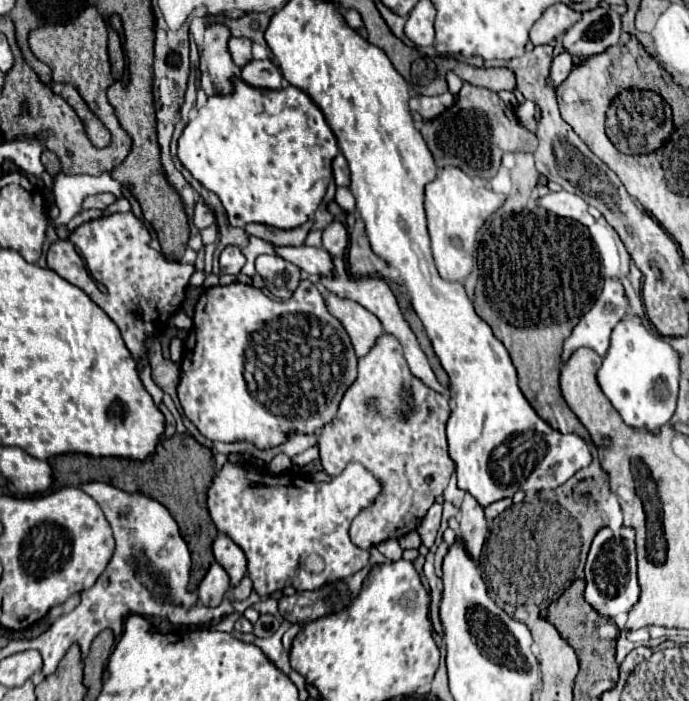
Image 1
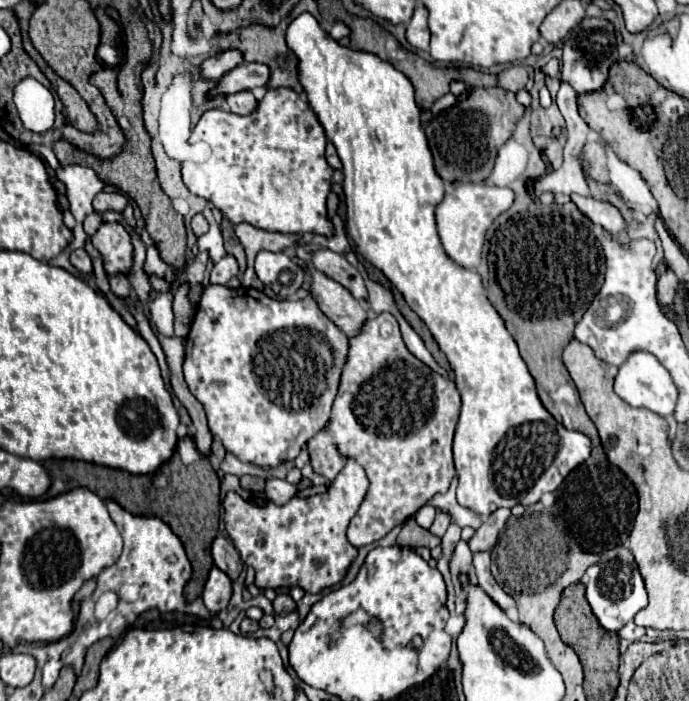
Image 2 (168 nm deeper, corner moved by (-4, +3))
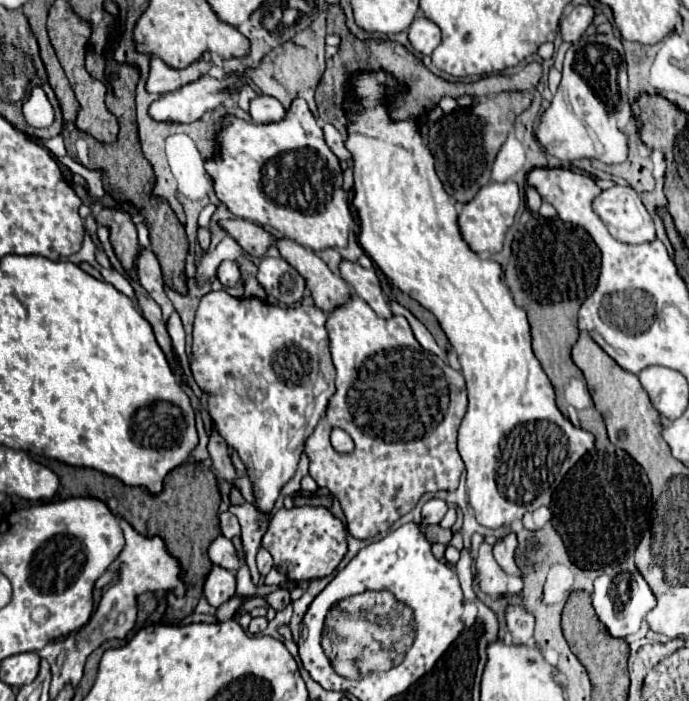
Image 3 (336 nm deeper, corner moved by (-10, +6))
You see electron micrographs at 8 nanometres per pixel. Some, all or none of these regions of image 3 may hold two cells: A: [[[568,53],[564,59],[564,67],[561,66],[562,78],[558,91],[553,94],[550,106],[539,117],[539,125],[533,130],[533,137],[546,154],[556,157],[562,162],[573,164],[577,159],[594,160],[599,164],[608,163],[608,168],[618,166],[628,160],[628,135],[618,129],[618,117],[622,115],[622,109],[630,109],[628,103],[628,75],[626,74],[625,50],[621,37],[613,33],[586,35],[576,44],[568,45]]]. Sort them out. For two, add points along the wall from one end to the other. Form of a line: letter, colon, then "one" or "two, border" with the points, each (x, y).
A: one

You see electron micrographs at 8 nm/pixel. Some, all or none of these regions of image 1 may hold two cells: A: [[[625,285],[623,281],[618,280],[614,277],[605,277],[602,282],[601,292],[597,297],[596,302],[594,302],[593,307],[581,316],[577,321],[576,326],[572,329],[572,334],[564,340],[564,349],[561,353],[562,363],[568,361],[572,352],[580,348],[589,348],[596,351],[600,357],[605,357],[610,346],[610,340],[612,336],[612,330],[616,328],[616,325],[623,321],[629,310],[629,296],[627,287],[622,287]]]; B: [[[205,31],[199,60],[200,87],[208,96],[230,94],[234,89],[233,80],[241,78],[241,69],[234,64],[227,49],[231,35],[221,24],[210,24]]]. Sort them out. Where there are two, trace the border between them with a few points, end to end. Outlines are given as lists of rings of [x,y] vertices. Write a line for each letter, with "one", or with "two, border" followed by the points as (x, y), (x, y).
A: one
B: one

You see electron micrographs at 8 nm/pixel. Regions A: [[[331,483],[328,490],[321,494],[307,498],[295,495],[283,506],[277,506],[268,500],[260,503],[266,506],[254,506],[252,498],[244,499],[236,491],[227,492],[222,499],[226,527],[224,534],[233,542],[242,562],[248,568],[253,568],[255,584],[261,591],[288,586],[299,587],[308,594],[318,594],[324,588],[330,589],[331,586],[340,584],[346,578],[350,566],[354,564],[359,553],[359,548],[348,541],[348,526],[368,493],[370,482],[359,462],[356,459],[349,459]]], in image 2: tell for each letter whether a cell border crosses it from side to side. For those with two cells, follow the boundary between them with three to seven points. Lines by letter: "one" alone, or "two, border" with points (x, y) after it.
A: one

